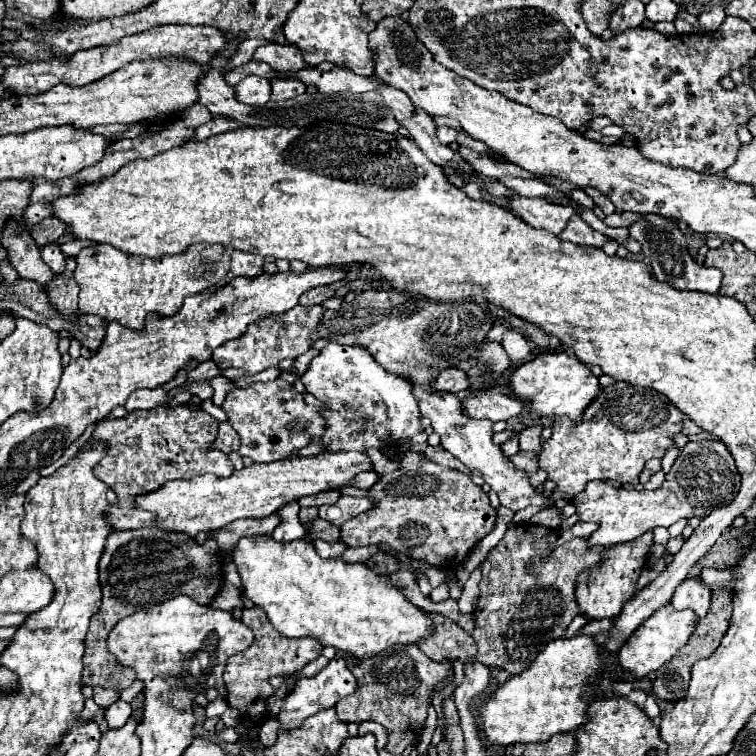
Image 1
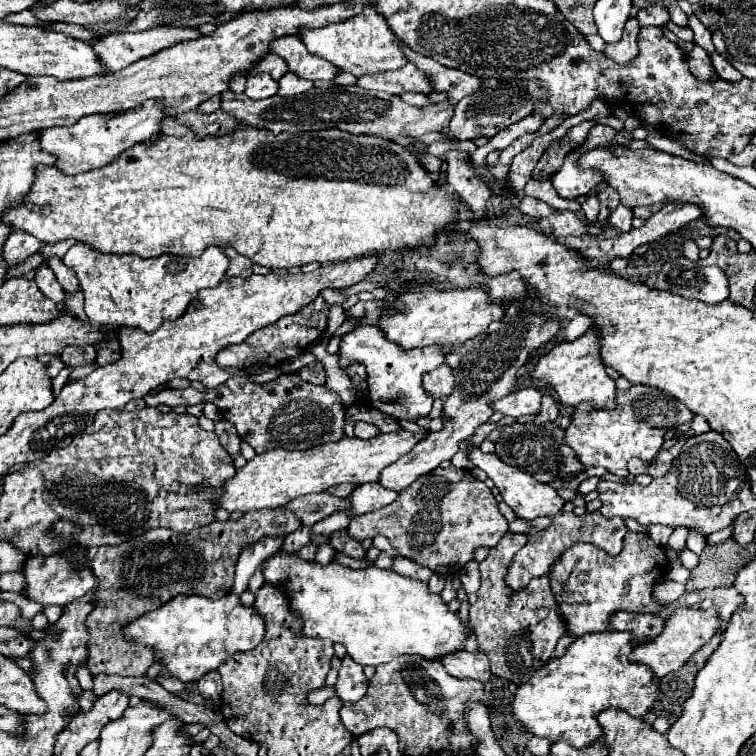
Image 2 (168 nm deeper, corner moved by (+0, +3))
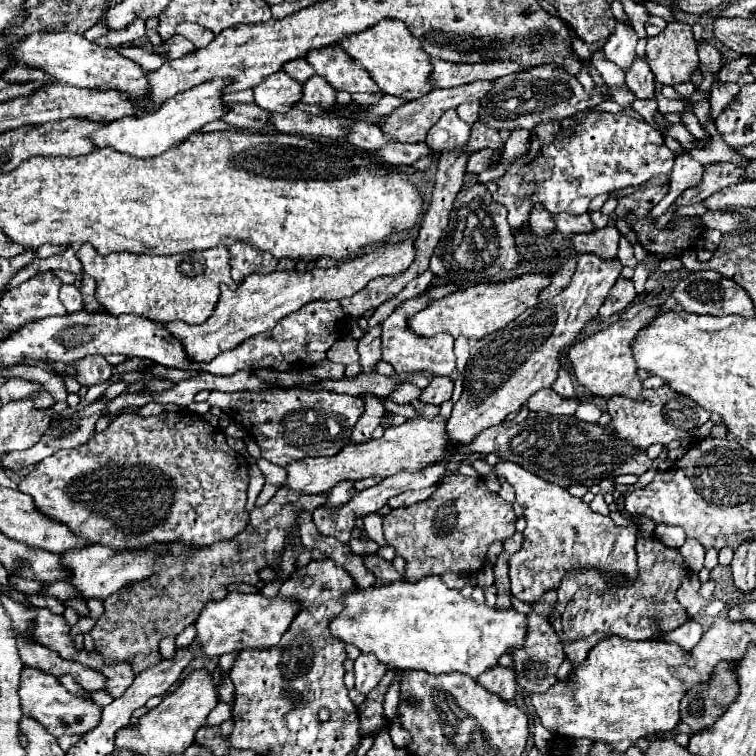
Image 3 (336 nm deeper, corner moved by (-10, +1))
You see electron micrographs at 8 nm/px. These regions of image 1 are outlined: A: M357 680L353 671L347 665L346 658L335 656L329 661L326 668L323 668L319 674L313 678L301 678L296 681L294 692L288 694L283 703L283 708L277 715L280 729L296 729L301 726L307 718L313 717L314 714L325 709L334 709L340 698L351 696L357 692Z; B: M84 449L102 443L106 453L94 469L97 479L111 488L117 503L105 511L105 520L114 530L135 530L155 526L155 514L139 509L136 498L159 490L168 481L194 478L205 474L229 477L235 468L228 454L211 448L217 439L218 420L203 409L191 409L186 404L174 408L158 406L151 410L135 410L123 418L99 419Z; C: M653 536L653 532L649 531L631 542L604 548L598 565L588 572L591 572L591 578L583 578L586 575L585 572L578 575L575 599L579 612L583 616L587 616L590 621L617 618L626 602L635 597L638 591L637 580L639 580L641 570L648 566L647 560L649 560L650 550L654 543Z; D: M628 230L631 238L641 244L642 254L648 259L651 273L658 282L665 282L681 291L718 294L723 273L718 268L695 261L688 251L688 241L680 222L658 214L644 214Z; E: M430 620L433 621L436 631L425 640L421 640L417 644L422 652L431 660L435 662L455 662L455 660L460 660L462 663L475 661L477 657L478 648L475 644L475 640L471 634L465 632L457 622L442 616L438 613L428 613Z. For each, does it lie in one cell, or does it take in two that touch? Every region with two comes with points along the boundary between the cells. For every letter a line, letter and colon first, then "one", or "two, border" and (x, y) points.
A: one
B: one
C: one
D: one
E: one

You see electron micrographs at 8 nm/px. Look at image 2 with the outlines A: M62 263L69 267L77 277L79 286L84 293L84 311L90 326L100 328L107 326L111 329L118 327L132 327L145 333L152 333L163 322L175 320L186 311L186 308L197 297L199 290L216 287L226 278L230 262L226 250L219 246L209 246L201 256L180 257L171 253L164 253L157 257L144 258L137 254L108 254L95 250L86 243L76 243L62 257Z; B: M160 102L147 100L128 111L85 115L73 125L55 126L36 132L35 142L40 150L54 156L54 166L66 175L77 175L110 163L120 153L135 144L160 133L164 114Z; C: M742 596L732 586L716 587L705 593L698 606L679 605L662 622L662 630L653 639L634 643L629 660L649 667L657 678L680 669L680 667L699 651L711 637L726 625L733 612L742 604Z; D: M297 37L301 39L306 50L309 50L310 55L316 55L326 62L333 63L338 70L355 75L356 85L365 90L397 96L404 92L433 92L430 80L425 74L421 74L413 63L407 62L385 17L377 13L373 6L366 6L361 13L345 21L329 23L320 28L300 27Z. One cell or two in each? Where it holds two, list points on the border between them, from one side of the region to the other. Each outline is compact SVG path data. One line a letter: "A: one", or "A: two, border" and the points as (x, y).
A: one
B: one
C: two, border (698, 605), (712, 607), (723, 624)
D: two, border (408, 62), (394, 69), (362, 74), (357, 78)

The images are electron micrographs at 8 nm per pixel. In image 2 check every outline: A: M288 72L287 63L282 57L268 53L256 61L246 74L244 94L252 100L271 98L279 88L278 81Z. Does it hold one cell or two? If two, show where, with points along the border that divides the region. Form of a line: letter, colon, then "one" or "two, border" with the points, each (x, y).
A: two, border (246, 76), (264, 72), (277, 82)

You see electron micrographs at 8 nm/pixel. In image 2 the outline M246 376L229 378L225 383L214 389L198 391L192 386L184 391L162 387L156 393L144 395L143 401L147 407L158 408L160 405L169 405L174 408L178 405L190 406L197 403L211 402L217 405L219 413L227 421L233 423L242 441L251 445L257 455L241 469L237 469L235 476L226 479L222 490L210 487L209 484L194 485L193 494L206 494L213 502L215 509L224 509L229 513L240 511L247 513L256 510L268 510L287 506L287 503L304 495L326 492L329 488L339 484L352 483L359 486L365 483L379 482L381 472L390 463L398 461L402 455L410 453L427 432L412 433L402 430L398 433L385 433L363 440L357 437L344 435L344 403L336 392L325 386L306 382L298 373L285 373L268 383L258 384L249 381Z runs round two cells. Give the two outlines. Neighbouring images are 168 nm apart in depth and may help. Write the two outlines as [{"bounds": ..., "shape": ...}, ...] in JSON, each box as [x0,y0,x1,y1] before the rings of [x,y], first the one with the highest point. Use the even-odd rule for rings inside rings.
[{"bounds":[144,373,344,454],"shape":[[[285,373],[268,383],[258,384],[246,376],[229,378],[214,389],[198,391],[192,386],[184,391],[162,387],[156,393],[144,395],[147,407],[158,408],[169,405],[190,406],[211,402],[217,405],[219,413],[233,423],[242,441],[251,445],[257,454],[277,448],[288,451],[303,451],[337,442],[344,437],[344,403],[336,392],[325,386],[306,382],[298,373]]]},{"bounds":[192,430,426,514],"shape":[[[402,430],[398,433],[379,434],[367,440],[344,435],[337,442],[324,443],[303,451],[277,448],[257,454],[247,461],[246,465],[236,470],[235,476],[226,479],[222,490],[210,487],[209,484],[197,484],[192,492],[206,494],[215,509],[224,509],[229,513],[240,511],[245,514],[249,511],[285,507],[294,499],[326,492],[339,484],[352,483],[359,486],[379,482],[383,469],[398,461],[402,455],[410,453],[426,434]]]}]

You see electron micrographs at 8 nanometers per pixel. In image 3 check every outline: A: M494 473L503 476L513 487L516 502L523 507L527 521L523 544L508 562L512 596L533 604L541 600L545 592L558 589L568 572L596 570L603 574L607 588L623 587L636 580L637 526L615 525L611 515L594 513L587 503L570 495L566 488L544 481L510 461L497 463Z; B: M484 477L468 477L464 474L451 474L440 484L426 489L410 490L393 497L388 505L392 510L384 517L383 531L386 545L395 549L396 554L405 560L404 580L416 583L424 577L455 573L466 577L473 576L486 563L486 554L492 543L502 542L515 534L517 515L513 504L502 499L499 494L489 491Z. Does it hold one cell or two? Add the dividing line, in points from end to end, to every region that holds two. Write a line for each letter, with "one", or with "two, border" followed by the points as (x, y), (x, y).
A: one
B: two, border (438, 484), (436, 489), (426, 498), (407, 506), (398, 506), (392, 509)

